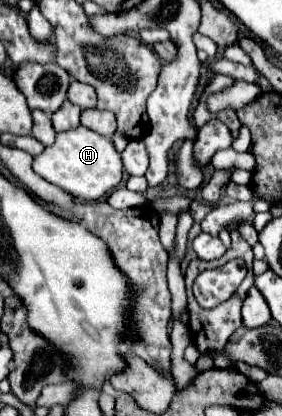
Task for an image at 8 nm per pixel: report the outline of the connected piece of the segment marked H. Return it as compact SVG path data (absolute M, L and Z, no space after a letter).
M79 125L77 129L57 133L57 139L39 157L33 159L33 171L53 185L69 191L77 199L97 201L113 191L121 183L123 163L115 151L111 139L97 135L95 131Z

